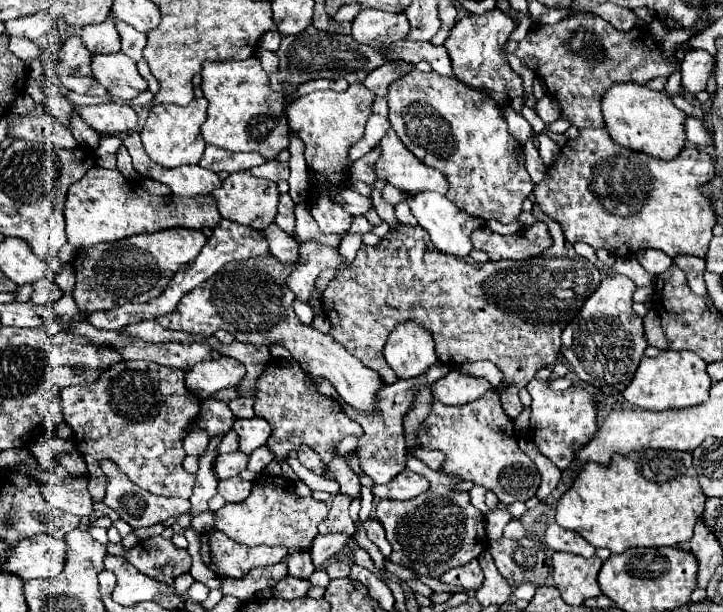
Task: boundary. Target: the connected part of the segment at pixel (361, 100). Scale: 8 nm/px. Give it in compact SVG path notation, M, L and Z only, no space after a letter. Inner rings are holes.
M353 83L349 85L347 91L337 93L337 91L315 91L311 95L299 97L289 103L287 107L287 119L289 127L299 133L299 137L305 141L305 159L309 169L315 173L315 179L311 179L311 193L313 193L313 205L311 205L311 215L315 217L319 229L323 233L335 233L343 235L353 217L345 213L335 201L329 197L329 187L339 187L345 185L345 179L349 175L349 169L345 165L347 161L347 151L353 143L357 143L363 137L365 123L371 115L371 103L373 103L373 93L365 89L363 83Z

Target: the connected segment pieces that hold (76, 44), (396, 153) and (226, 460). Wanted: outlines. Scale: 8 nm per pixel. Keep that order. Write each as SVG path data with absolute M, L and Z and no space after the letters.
M77 35L67 37L59 49L59 63L57 63L59 81L69 91L105 97L107 95L105 87L99 85L91 73L91 67L89 67L91 59L93 59L93 53L85 49L85 45Z
M387 129L377 147L381 149L379 159L375 161L377 179L383 179L407 195L423 191L447 191L443 173L425 165L413 153L409 153L393 129Z
M241 449L219 455L217 457L217 477L221 477L221 479L237 477L241 471L247 469L247 461L249 461L249 455Z

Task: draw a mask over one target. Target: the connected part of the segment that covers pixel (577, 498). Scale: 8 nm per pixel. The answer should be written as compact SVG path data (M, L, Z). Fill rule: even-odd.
M641 449L629 455L613 455L609 465L587 463L579 471L571 489L557 501L555 519L561 527L577 531L593 547L607 547L611 553L621 553L629 547L675 547L693 537L693 527L701 519L705 495L701 493L697 473L693 473L691 453Z

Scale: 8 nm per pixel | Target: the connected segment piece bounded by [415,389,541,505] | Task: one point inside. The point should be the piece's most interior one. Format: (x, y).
(478, 439)

